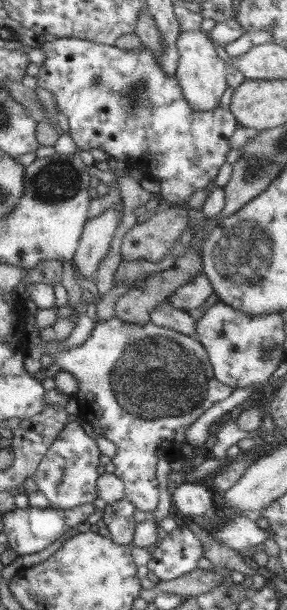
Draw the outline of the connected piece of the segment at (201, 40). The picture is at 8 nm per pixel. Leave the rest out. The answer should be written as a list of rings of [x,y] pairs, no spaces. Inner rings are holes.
[[[181,31],[177,38],[179,65],[175,79],[183,91],[183,97],[191,105],[193,111],[213,111],[220,103],[221,96],[225,93],[228,84],[225,79],[228,61],[223,53],[211,41],[206,32]]]

